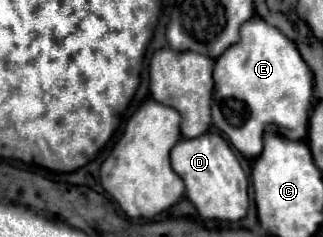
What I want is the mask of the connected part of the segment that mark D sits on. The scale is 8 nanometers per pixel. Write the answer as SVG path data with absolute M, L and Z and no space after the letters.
M204 133L196 139L180 139L170 151L172 169L186 185L186 197L196 205L200 217L238 221L248 211L248 179L230 149L228 141L214 133Z

